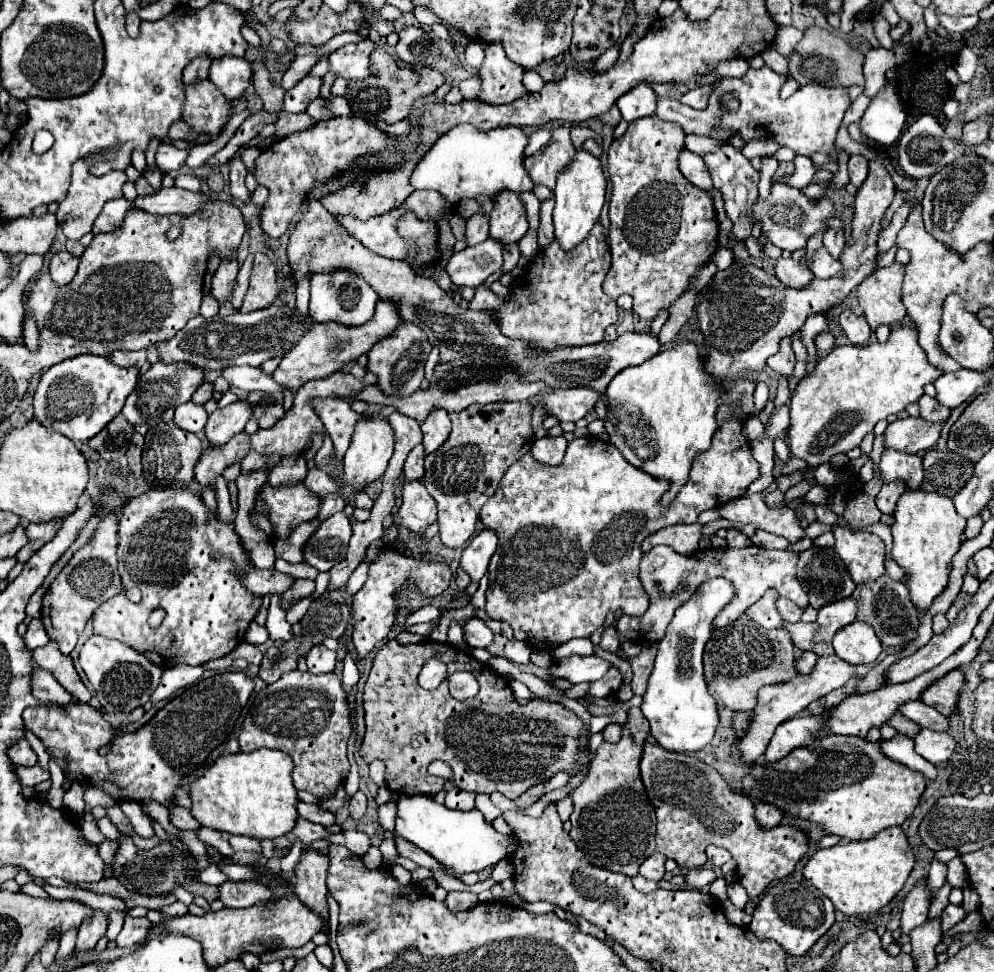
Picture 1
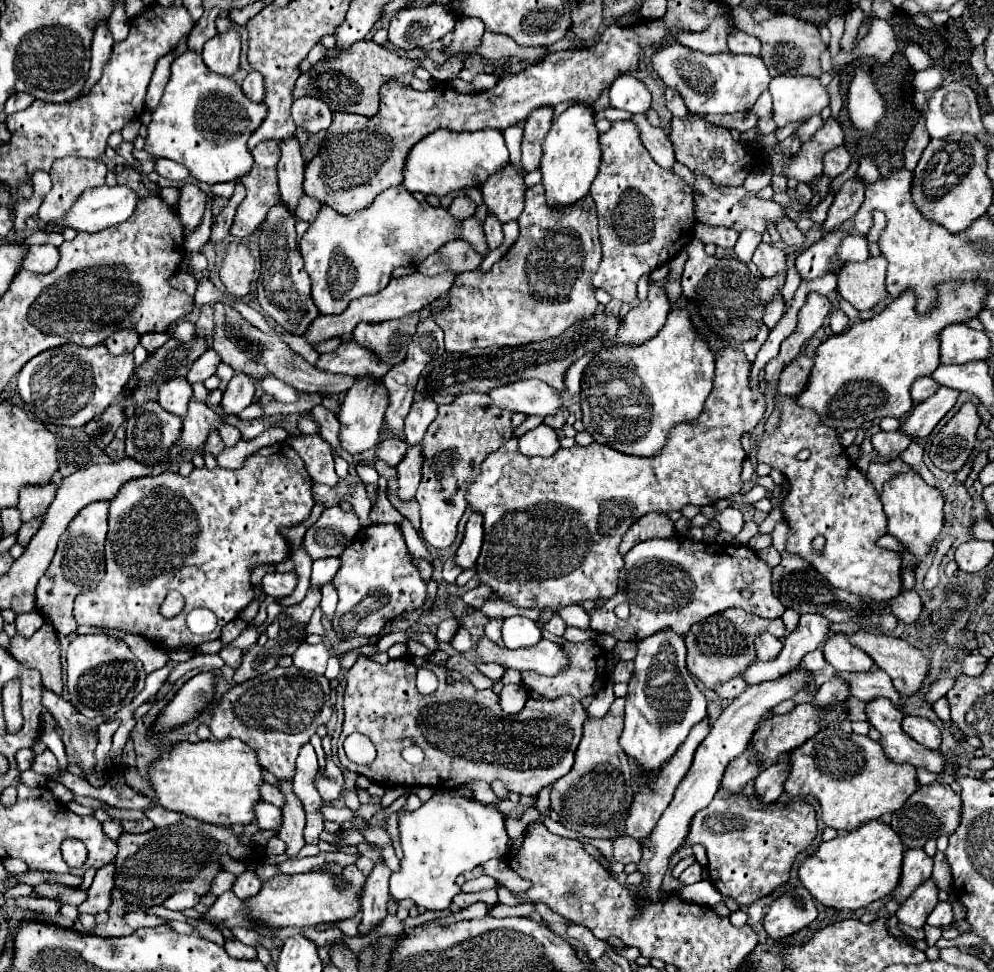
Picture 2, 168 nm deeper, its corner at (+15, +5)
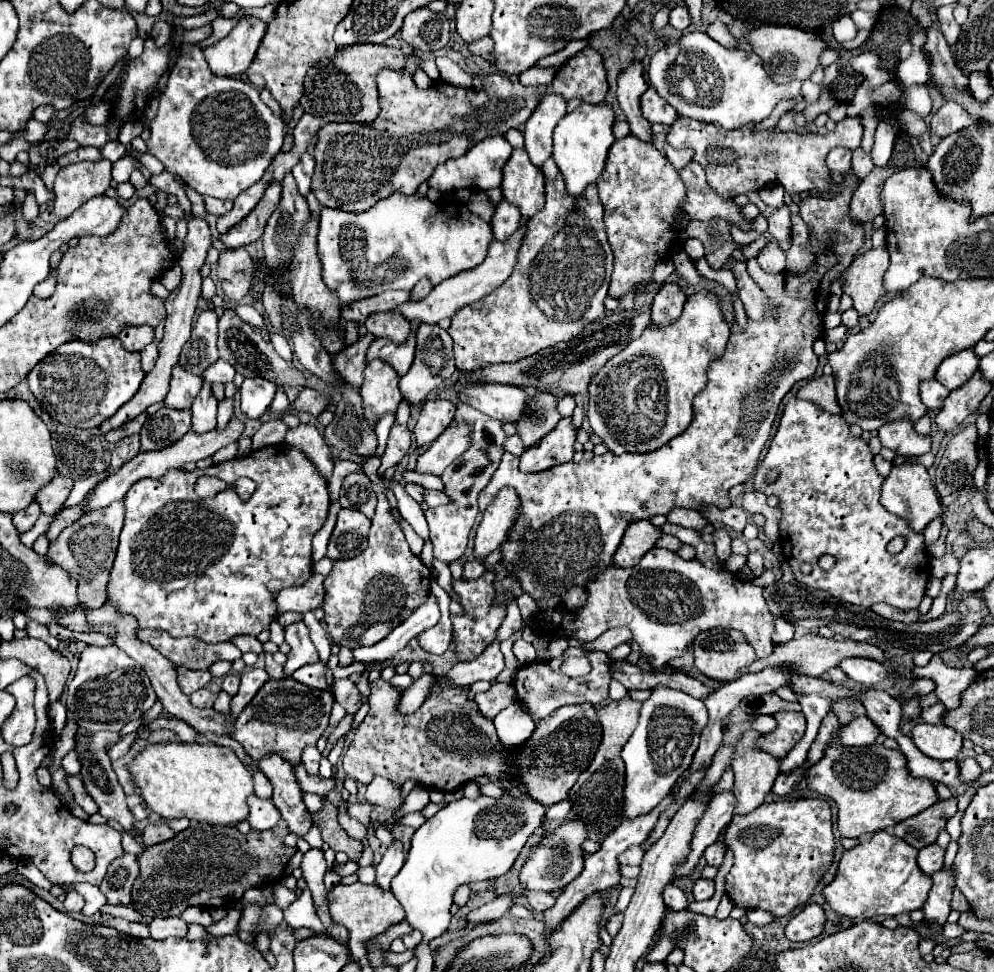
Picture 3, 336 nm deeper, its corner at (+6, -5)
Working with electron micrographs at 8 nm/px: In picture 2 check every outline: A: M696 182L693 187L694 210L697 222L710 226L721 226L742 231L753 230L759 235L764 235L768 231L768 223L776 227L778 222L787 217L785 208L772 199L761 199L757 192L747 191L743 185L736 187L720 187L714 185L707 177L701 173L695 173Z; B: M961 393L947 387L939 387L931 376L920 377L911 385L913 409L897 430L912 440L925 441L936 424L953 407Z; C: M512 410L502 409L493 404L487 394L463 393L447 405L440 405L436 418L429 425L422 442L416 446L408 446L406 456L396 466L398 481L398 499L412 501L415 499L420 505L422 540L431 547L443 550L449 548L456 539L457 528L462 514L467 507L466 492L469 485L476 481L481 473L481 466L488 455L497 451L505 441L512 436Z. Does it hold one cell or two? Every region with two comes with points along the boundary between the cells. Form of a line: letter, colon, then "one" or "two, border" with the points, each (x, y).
A: one
B: two, border (939, 388), (926, 398), (913, 406)
C: two, border (419, 444), (422, 462), (420, 479), (414, 495), (415, 498)

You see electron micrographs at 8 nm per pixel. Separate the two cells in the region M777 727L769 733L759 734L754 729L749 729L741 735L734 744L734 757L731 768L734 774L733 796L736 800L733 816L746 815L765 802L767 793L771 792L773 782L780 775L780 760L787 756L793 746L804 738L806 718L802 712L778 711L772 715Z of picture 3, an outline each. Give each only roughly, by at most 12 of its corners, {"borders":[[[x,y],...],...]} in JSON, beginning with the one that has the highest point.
{"borders":[[[778,711],[756,746],[783,760],[804,738],[802,712]],[[749,729],[734,744],[733,816],[765,802],[780,759]]]}

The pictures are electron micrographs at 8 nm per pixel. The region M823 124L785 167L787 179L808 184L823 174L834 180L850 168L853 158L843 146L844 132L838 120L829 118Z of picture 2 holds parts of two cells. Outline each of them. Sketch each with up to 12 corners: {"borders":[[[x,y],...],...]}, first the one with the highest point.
{"borders":[[[829,118],[784,169],[808,184],[822,175],[824,155],[843,146],[844,132]],[[844,146],[824,155],[823,175],[834,180],[853,158]]]}

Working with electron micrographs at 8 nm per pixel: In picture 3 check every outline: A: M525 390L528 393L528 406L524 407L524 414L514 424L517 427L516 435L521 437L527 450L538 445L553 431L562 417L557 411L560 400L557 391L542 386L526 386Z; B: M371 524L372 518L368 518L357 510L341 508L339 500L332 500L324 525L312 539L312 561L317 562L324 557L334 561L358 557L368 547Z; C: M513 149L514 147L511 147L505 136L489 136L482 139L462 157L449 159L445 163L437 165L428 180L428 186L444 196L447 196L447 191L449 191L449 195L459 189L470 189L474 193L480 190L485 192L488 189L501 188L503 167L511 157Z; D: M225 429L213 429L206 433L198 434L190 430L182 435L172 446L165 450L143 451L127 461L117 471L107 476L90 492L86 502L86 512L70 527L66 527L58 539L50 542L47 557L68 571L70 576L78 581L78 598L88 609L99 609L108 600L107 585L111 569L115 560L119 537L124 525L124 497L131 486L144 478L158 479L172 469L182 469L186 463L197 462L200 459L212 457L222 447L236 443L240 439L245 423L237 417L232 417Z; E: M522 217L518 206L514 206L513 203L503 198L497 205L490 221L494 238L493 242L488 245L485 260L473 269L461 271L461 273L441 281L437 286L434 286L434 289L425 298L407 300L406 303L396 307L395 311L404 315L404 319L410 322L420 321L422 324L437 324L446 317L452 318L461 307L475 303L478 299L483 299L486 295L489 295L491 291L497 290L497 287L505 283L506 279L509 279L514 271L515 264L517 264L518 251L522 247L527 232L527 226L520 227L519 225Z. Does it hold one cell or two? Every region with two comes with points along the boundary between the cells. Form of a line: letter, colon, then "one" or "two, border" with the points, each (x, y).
A: one
B: two, border (341, 508), (337, 513), (335, 524), (328, 538), (326, 556)
C: one
D: two, border (123, 500), (114, 500), (103, 508), (86, 511)
E: two, border (519, 225), (503, 240), (494, 238)

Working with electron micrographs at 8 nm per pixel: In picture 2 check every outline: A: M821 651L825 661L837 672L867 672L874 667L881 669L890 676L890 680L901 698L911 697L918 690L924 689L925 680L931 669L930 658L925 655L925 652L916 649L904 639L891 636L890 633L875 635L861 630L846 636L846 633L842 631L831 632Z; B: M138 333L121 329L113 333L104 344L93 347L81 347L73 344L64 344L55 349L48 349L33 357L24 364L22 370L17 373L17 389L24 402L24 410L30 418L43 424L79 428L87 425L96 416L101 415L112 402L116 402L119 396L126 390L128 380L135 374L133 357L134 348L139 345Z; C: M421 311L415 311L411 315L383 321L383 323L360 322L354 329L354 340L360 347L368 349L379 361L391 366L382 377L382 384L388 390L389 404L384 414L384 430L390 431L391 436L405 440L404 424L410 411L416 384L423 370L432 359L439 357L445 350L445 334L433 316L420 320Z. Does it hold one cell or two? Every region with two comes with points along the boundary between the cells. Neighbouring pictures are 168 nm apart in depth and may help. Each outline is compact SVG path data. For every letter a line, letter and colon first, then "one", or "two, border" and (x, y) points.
A: two, border (848, 636), (847, 638), (855, 646), (861, 648), (872, 659), (875, 666)
B: two, border (104, 344), (112, 354), (131, 353)
C: two, border (420, 320), (407, 345), (403, 360), (391, 366)

